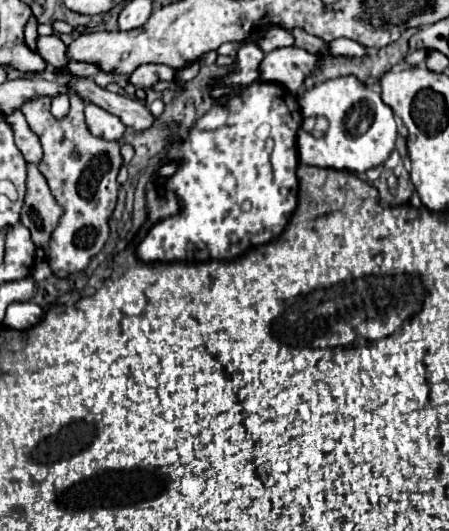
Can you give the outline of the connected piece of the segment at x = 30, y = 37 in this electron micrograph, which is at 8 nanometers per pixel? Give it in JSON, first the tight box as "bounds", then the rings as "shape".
{"bounds":[24,17,38,51],"shape":[[[30,17],[26,29],[24,29],[24,35],[26,35],[26,45],[33,51],[37,51],[36,43],[38,41],[38,31],[36,31],[36,19]]]}

